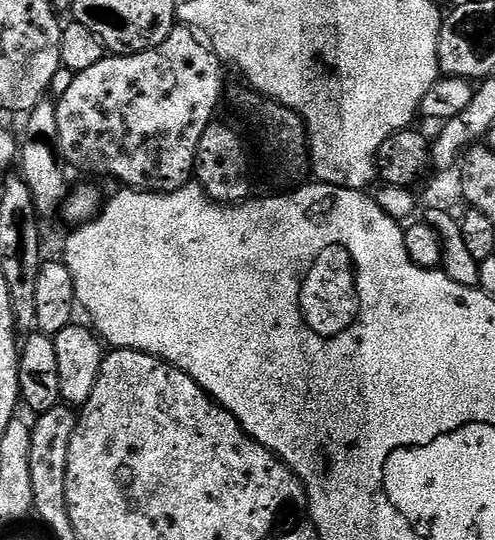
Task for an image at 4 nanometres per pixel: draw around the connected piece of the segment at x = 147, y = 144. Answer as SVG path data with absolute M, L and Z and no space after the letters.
M177 27L157 47L149 51L141 51L133 55L104 55L101 63L89 67L89 71L81 71L75 74L73 83L70 84L69 91L63 97L58 98L55 110L57 111L57 135L59 144L57 146L62 160L68 166L80 169L83 173L100 173L103 177L116 177L120 186L137 189L144 193L172 193L177 191L182 185L188 184L192 180L195 167L195 156L197 155L197 143L201 143L201 135L205 135L205 127L209 127L216 120L215 108L219 105L219 100L223 97L223 69L215 52L210 44L201 40L200 34L190 27Z

